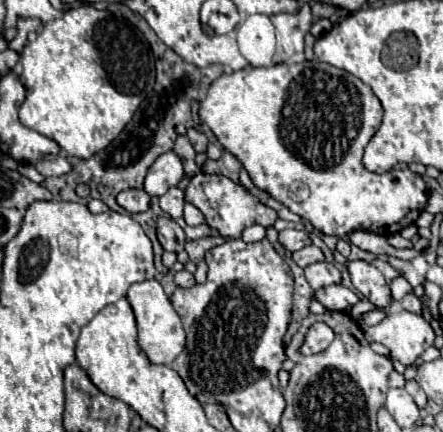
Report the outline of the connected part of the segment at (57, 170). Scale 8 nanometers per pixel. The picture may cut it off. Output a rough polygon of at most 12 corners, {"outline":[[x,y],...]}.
{"outline":[[45,155],[35,169],[45,177],[73,171],[63,155]]}

